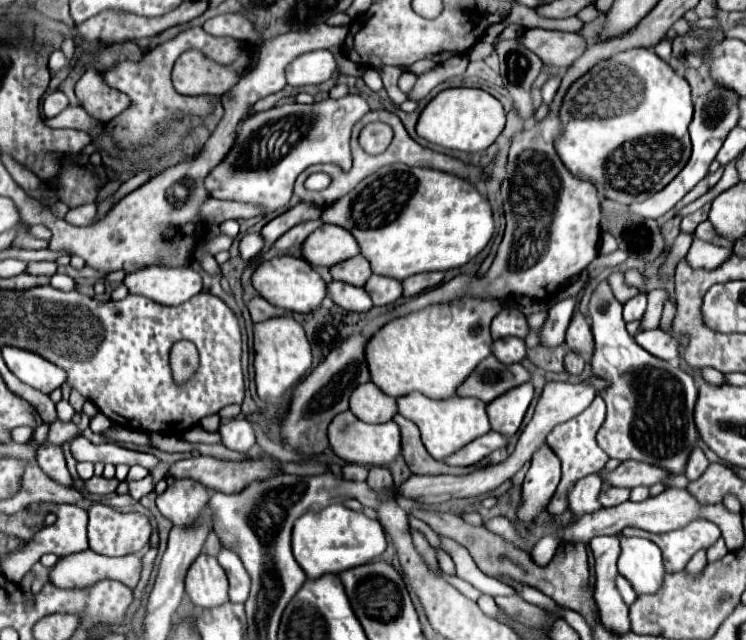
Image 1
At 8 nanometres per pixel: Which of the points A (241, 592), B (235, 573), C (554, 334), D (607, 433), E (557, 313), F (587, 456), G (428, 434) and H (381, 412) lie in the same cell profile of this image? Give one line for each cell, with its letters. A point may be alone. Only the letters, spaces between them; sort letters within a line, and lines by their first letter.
A B
C E
D
F
G
H

